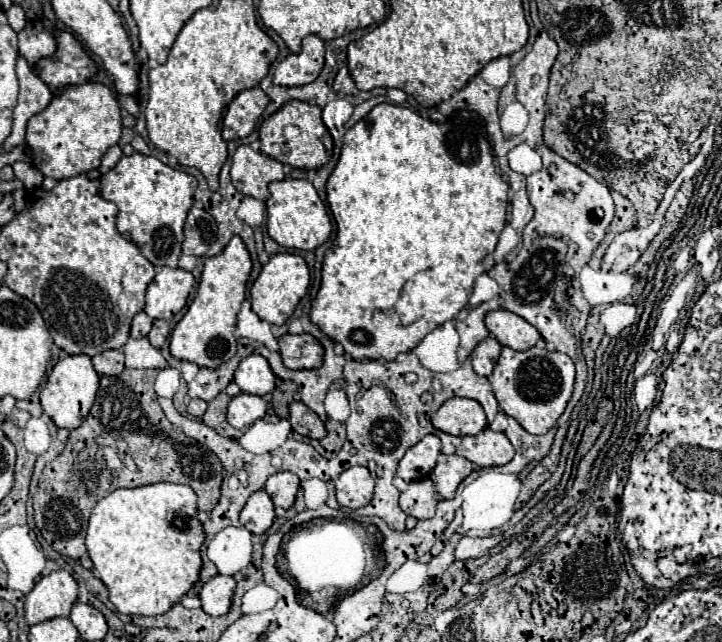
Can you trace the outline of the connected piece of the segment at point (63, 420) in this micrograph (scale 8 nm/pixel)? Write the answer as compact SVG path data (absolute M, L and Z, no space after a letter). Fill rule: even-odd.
M67 355L65 359L59 359L53 367L53 371L47 377L47 383L41 391L41 405L43 411L53 419L57 427L63 429L77 429L83 419L89 415L99 387L99 375L93 369L91 357L87 355Z

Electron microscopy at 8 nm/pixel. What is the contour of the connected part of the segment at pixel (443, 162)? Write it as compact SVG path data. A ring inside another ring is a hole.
M379 103L375 105L367 117L363 117L359 123L355 123L343 137L343 149L337 167L333 169L329 177L329 207L337 223L337 239L327 249L323 271L321 271L321 289L311 305L311 321L327 333L333 341L341 343L345 347L345 353L353 359L387 359L393 361L399 353L411 351L429 331L443 325L449 319L455 319L457 313L467 305L471 293L473 293L473 281L477 275L489 271L493 261L493 251L499 239L501 229L507 223L507 207L509 207L509 185L505 183L503 175L493 163L491 145L487 141L487 135L479 131L479 119L471 111L461 111L451 117L451 121L435 123L429 119L423 119L421 115L413 113L407 107L391 105L391 103Z

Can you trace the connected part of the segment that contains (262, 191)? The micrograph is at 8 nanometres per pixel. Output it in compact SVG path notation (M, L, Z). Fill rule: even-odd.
M241 145L233 155L231 181L235 189L243 195L255 197L259 201L269 199L267 185L285 179L283 165L261 151L253 151L249 145Z

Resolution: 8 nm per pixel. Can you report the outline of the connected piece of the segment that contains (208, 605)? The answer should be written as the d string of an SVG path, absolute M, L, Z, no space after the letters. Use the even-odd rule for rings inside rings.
M217 575L203 585L199 599L205 613L219 617L231 609L233 595L235 595L235 579L227 575Z

